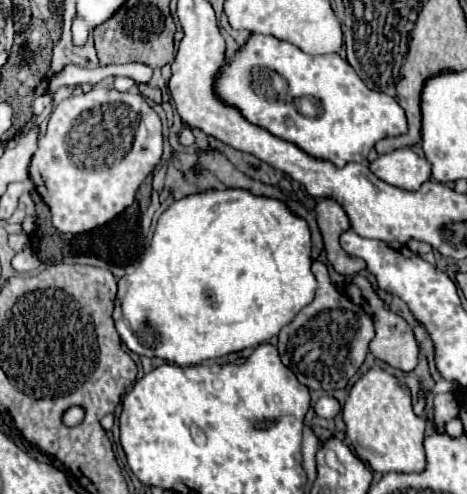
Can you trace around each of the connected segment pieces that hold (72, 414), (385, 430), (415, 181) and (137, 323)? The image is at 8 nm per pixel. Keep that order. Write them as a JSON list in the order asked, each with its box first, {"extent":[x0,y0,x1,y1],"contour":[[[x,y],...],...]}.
[{"extent":[62,405,84,427],"contour":[[[78,405],[68,407],[68,409],[64,411],[64,415],[62,415],[62,423],[66,423],[66,427],[78,425],[78,423],[82,423],[82,419],[84,419],[84,411],[82,411],[82,407],[78,407]]]},{"extent":[342,367,426,473],"contour":[[[370,367],[348,391],[342,419],[346,423],[346,439],[360,459],[366,459],[374,471],[418,473],[424,469],[424,429],[426,421],[412,409],[410,389],[386,369]]]},{"extent":[370,149,432,191],"contour":[[[396,149],[380,155],[370,163],[370,169],[382,181],[406,191],[418,191],[420,185],[432,177],[430,163],[412,149]]]},{"extent":[114,189,316,365],"contour":[[[208,189],[202,193],[192,193],[186,195],[178,201],[174,201],[158,219],[156,231],[152,235],[150,241],[150,249],[144,253],[138,269],[134,273],[124,275],[118,281],[118,295],[116,295],[116,309],[114,309],[114,323],[116,329],[120,333],[122,343],[138,353],[138,355],[146,355],[146,357],[160,357],[166,359],[170,363],[176,365],[196,365],[204,359],[214,359],[214,357],[224,357],[230,353],[238,353],[244,351],[248,347],[256,347],[260,343],[266,343],[268,339],[276,337],[278,331],[290,323],[294,319],[294,315],[308,305],[314,299],[316,293],[316,279],[310,271],[310,229],[308,223],[296,215],[288,203],[284,199],[274,199],[274,197],[262,197],[262,195],[254,195],[246,189]]]}]

